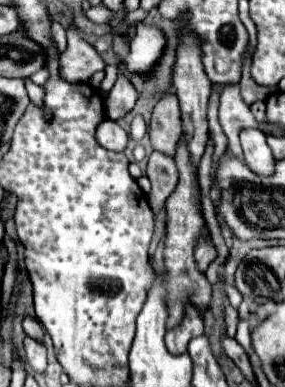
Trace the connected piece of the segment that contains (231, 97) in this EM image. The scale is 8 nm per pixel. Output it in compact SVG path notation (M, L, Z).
M227 85L221 103L219 103L219 123L229 139L227 151L235 157L241 157L241 147L239 147L239 133L245 127L259 127L249 105L243 103L239 95L239 85Z

